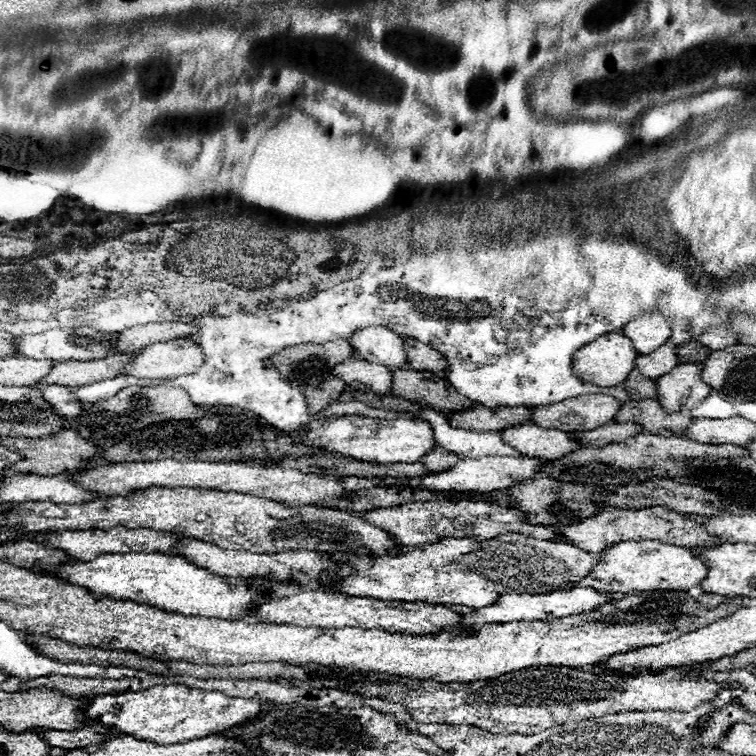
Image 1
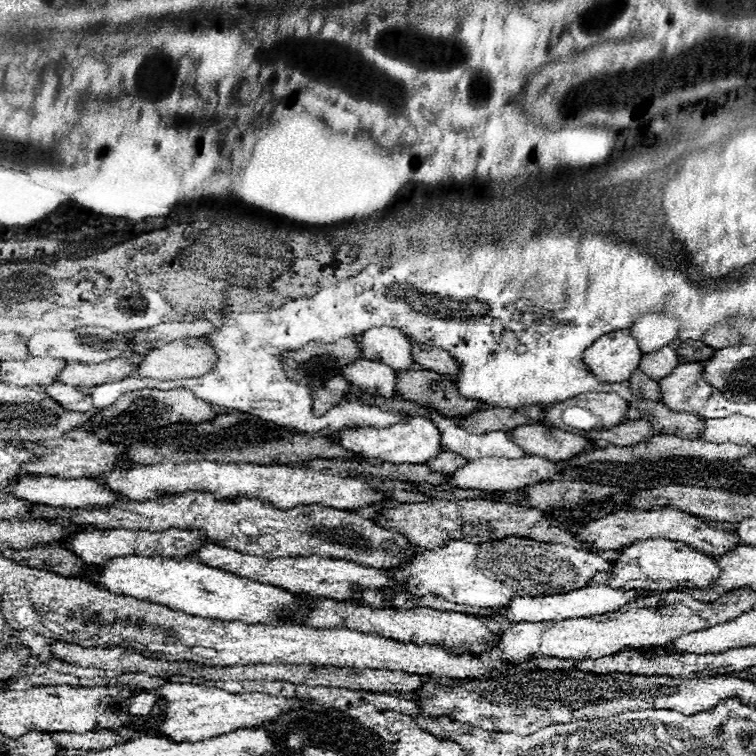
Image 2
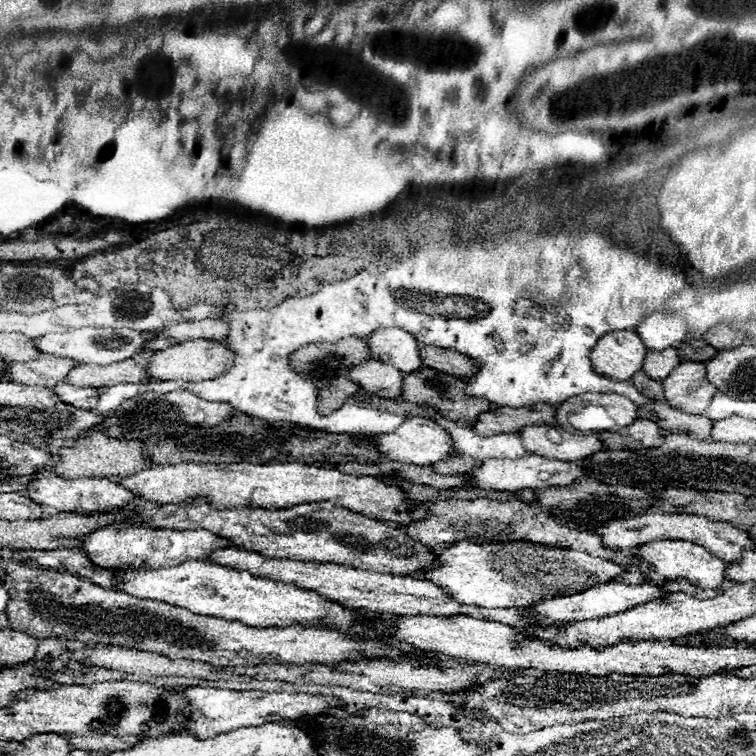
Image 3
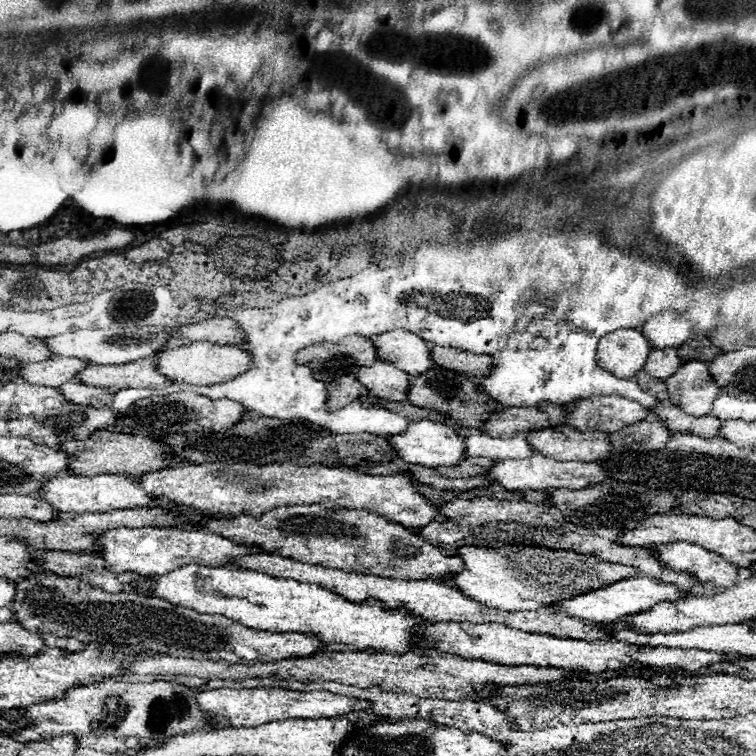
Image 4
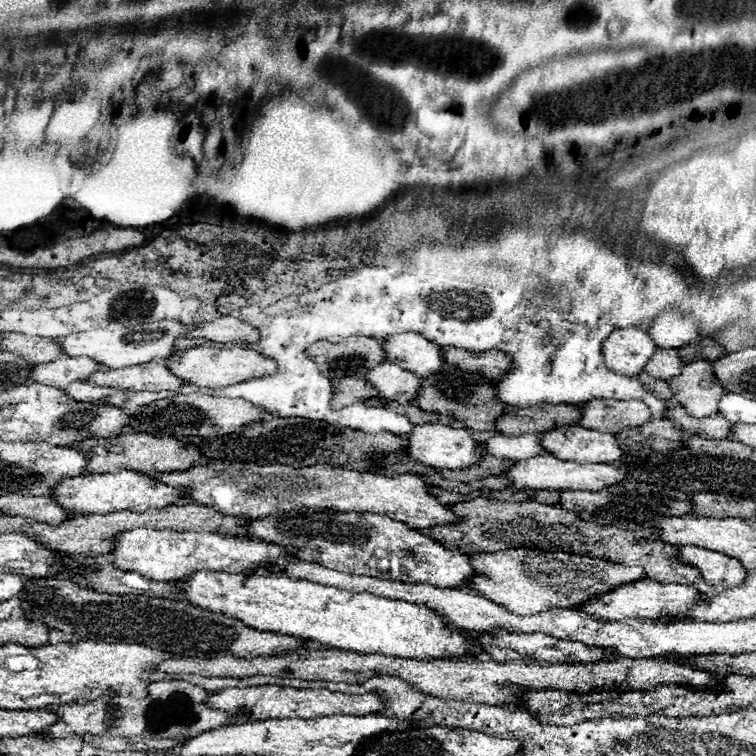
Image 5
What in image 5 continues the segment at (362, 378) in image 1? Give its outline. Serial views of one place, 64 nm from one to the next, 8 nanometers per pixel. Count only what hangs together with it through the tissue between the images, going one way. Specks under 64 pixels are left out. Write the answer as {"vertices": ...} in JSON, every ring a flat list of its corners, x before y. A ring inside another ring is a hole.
{"vertices":[[382,362,366,372,366,382,374,386,382,398,406,404,414,400,414,394,418,394,420,378,396,364]]}

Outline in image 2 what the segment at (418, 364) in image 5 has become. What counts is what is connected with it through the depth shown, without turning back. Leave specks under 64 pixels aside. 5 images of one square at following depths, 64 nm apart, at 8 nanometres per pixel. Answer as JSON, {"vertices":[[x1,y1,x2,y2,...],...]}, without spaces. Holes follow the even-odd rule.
{"vertices":[[372,328,366,330,360,340,362,358,386,362,394,370,412,368,412,354,410,354,410,338,396,328]]}

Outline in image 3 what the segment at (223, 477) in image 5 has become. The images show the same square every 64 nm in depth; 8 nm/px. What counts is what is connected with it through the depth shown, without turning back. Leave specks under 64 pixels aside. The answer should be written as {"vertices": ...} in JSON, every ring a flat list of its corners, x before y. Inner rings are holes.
{"vertices":[[298,462,288,464,156,464,136,474,120,478,120,484,148,502,182,502,194,494,210,494,214,506,238,506,238,502,254,502,254,506,290,508,296,504,332,502,342,508,368,514,388,522,410,522,408,508,416,502,404,498,404,492,394,484,386,486,374,476,350,476,330,468,316,468]]}

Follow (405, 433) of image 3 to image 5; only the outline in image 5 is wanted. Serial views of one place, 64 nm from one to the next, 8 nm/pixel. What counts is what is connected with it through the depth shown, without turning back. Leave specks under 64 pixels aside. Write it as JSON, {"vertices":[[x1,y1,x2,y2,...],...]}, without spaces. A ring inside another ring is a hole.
{"vertices":[[420,424,420,426,412,428,412,432,406,436,406,440,408,440,406,454,412,460,422,462,424,466,456,470,456,468,472,466,482,458,480,448,476,446,476,440,464,428,450,428,450,426,442,426,442,424]]}

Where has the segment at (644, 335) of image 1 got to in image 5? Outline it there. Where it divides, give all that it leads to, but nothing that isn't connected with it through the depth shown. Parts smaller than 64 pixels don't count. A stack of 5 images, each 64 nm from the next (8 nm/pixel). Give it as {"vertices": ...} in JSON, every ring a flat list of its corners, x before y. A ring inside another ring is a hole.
{"vertices":[[666,310,656,316,648,328,648,334,654,338,658,348,680,348,698,336,694,322,674,310]]}

